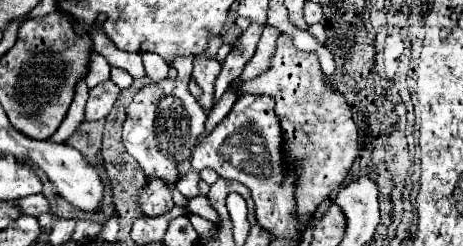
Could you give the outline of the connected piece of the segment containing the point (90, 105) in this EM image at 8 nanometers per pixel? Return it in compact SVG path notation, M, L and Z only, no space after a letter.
M105 81L99 83L97 87L93 87L89 91L89 101L85 107L85 119L87 121L97 121L109 115L113 103L117 101L121 89L117 85L113 85L113 81Z

